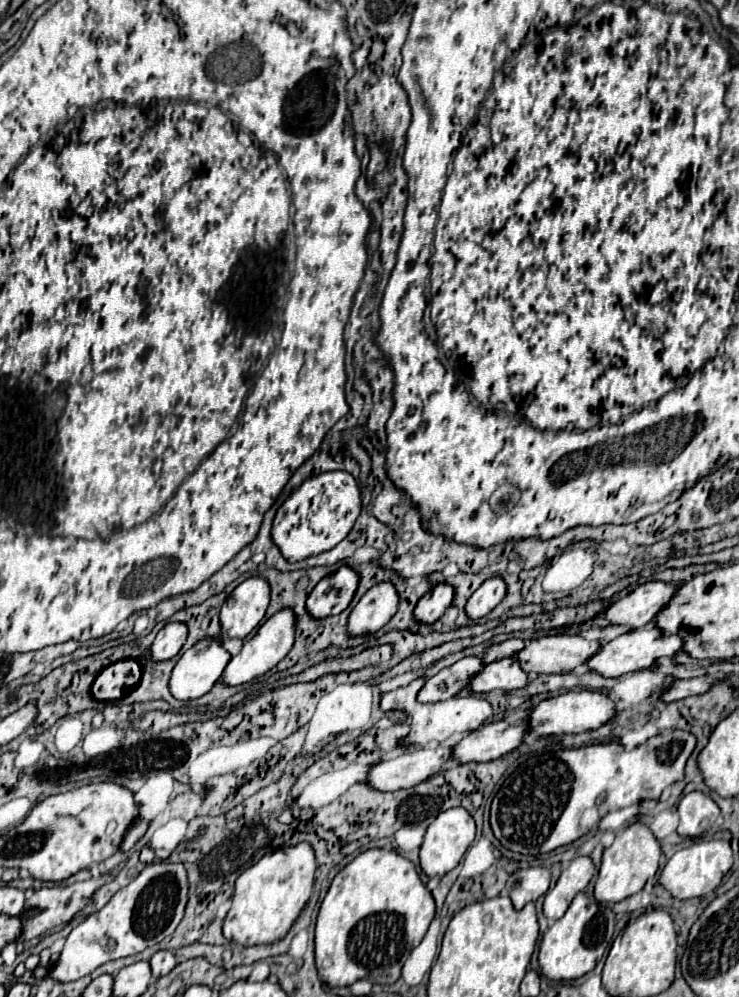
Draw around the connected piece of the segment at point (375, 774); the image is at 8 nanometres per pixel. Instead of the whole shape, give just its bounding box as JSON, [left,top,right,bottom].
[368,748,452,792]

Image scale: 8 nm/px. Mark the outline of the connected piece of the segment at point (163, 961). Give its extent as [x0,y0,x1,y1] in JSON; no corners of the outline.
[150,950,178,978]

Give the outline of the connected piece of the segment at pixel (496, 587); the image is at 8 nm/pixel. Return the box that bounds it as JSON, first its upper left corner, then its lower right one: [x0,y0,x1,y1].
[466,576,506,620]

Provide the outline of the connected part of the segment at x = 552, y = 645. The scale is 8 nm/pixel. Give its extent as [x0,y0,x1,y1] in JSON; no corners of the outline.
[516,634,602,676]

